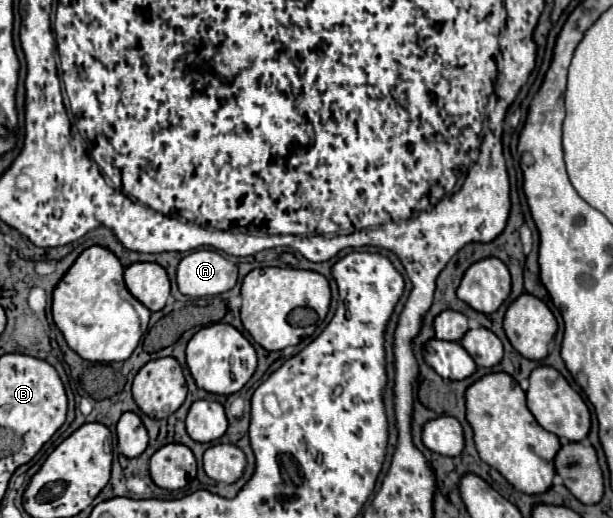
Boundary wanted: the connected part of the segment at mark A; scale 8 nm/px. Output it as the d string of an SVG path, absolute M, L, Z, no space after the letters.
M199 249L181 259L177 269L179 291L187 297L221 295L235 287L239 269L211 249Z

